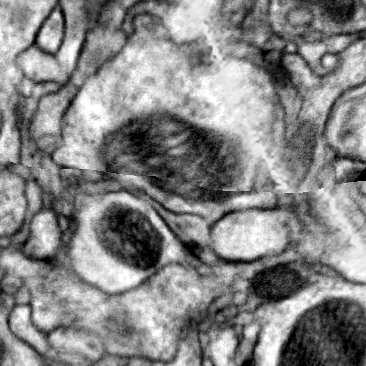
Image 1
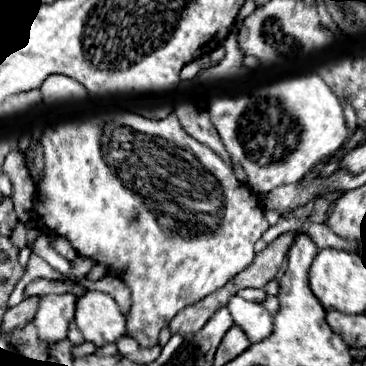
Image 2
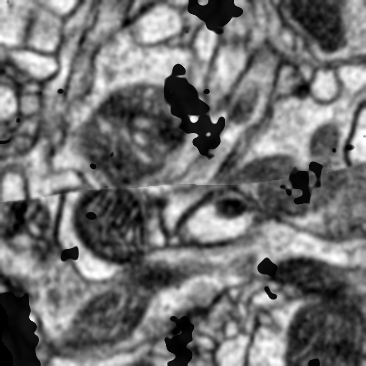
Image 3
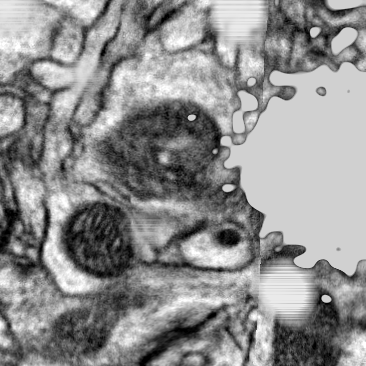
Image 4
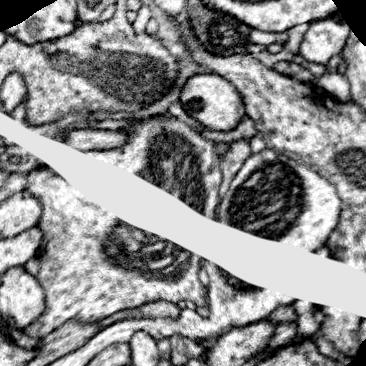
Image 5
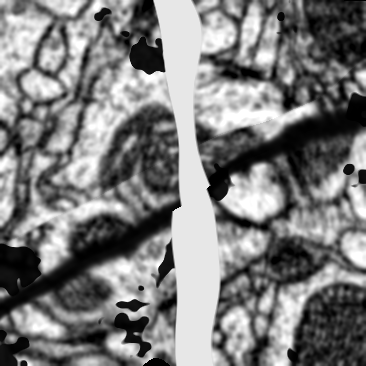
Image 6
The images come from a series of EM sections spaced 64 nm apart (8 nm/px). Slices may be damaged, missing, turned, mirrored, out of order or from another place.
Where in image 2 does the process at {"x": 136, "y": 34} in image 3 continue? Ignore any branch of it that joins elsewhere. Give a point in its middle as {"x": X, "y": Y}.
{"x": 99, "y": 317}

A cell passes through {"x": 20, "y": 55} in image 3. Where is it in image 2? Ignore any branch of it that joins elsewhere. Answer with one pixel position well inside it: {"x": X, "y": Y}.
{"x": 253, "y": 317}

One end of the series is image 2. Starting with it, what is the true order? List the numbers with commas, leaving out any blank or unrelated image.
2, 1, 6, 5, 4, 3

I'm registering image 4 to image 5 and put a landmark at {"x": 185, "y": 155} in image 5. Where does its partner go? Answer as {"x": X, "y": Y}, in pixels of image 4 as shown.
{"x": 196, "y": 197}

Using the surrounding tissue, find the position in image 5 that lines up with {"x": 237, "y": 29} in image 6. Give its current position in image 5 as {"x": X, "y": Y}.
{"x": 0, "y": 272}

